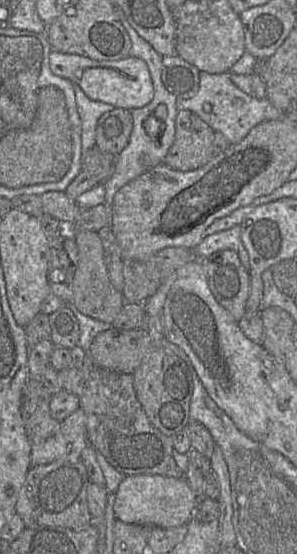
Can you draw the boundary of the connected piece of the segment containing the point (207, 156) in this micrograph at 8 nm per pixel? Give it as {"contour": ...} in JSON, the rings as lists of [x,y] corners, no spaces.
{"contour":[[[179,110],[175,138],[163,162],[180,171],[192,171],[202,167],[214,157],[214,133],[196,113]]]}

